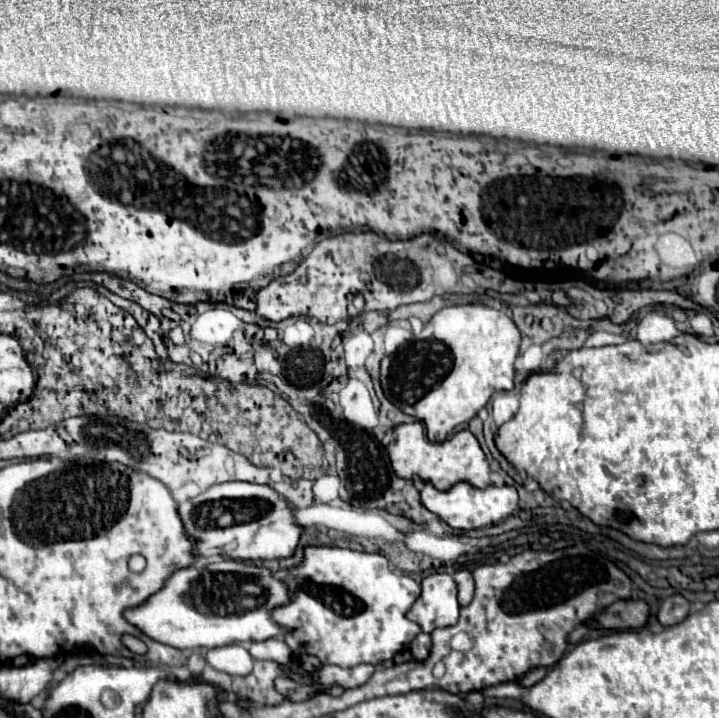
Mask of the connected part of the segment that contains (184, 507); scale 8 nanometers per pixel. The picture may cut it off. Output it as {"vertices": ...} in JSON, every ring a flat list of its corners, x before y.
{"vertices":[[231,481,211,485,199,495,177,503,185,535,193,541,195,557,223,555,237,561,291,557,301,535,301,527,291,515,291,507,267,485]]}

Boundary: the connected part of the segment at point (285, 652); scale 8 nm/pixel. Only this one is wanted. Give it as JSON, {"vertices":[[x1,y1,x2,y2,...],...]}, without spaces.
{"vertices":[[271,637,265,641,253,641,249,645,249,653,253,659,269,659,275,663,291,661,291,649,285,645,283,639]]}

